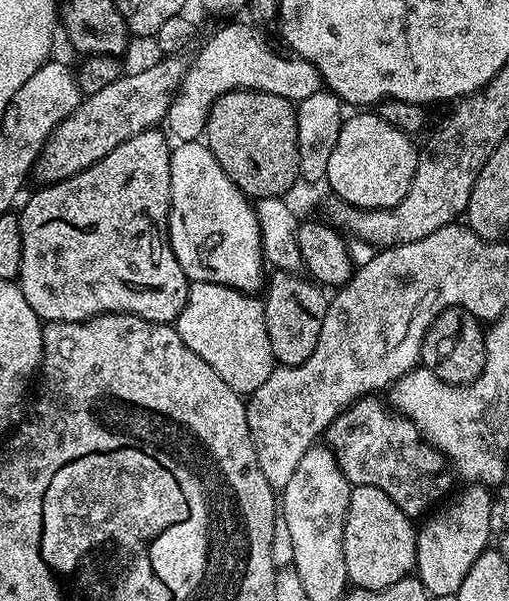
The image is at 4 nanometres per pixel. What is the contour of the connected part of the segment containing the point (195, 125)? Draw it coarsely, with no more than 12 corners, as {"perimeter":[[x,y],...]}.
{"perimeter":[[246,25],[218,29],[187,64],[164,125],[203,136],[233,89],[291,103],[322,88],[300,56],[273,53]]}

